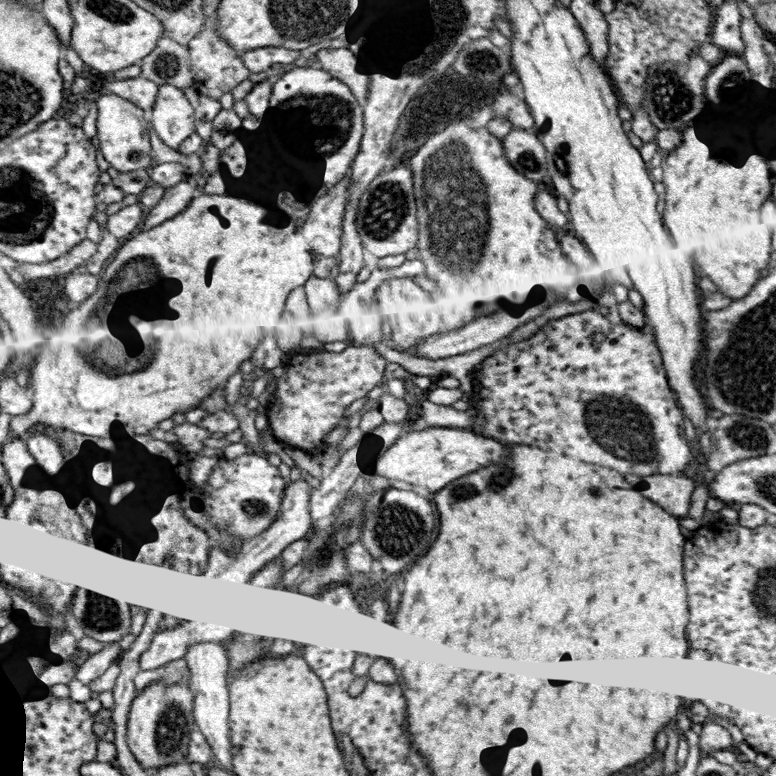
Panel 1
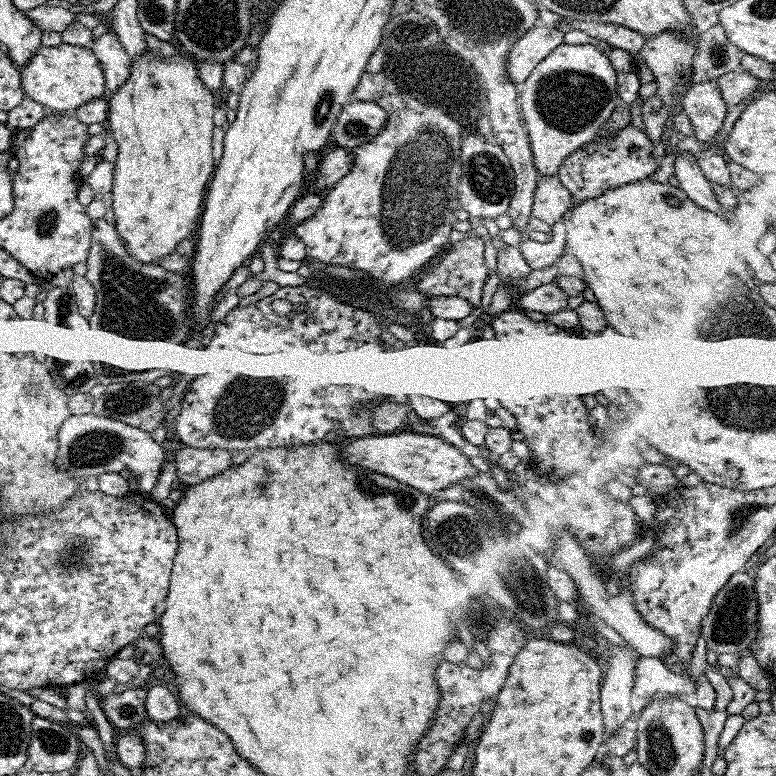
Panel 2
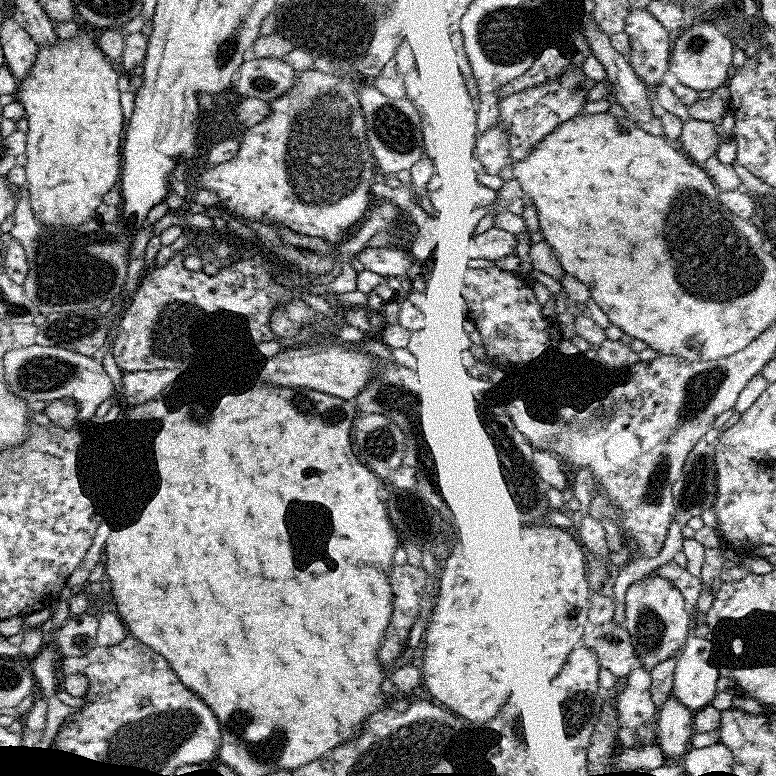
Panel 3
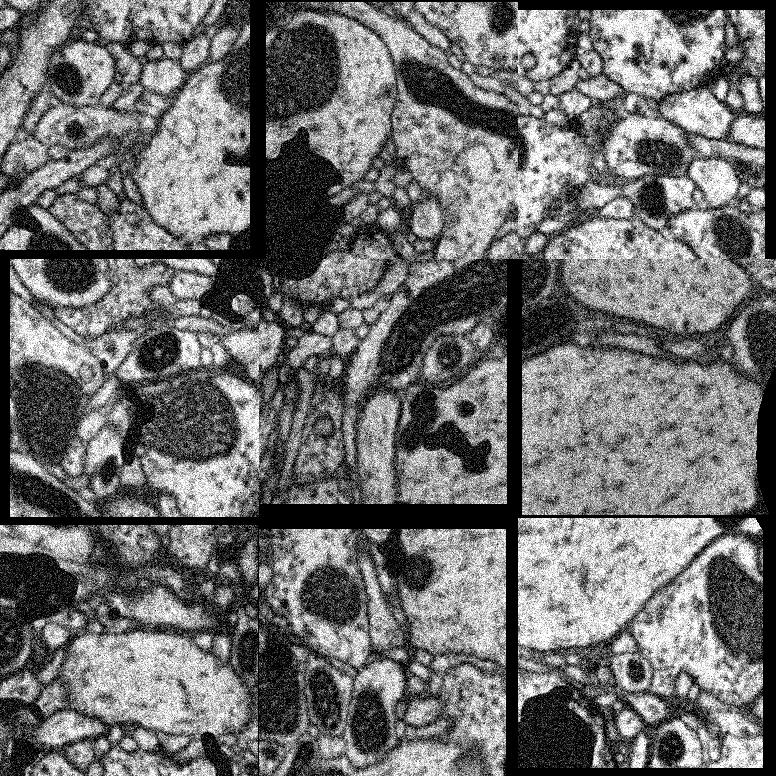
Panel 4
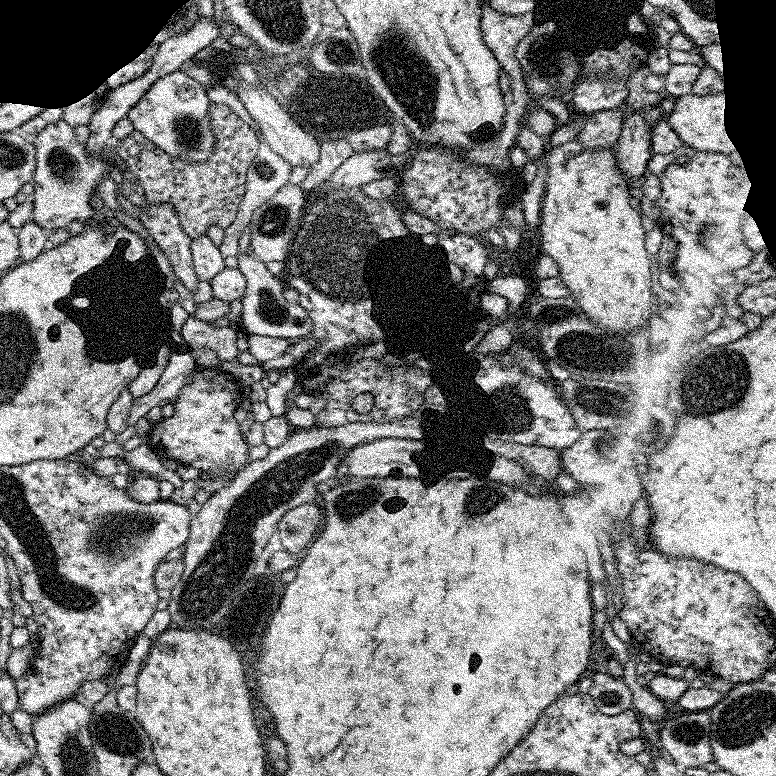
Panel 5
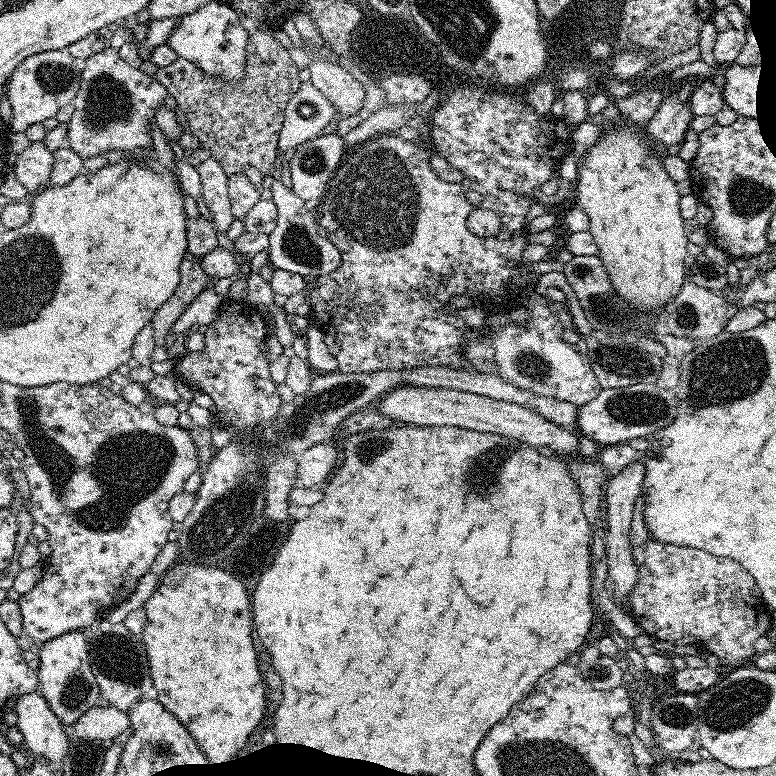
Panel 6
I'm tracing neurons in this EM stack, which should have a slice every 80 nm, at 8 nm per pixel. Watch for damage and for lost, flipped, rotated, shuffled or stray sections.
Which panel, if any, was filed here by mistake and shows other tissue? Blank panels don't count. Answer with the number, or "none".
none

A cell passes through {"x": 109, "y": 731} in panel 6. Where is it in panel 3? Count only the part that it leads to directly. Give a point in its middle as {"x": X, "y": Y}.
{"x": 634, "y": 706}

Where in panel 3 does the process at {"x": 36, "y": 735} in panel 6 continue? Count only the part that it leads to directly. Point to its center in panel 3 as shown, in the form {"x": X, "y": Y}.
{"x": 695, "y": 676}

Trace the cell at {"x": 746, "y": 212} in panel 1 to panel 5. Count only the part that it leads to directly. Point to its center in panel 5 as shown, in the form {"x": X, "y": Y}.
{"x": 587, "y": 225}

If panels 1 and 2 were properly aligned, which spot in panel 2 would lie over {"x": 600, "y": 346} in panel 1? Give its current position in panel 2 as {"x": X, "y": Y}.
{"x": 276, "y": 314}

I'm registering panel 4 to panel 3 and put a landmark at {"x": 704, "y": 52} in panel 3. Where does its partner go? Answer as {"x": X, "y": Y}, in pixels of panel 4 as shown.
{"x": 72, "y": 71}

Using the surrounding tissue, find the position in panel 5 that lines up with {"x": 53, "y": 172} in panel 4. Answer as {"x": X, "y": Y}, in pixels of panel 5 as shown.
{"x": 100, "y": 134}

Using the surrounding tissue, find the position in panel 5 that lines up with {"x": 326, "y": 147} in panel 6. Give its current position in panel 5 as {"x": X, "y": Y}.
{"x": 287, "y": 209}

